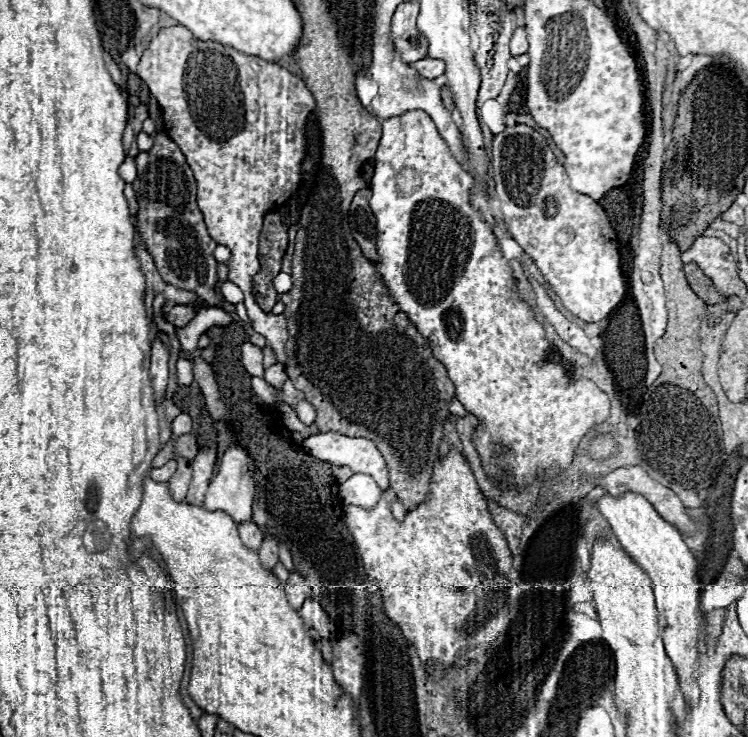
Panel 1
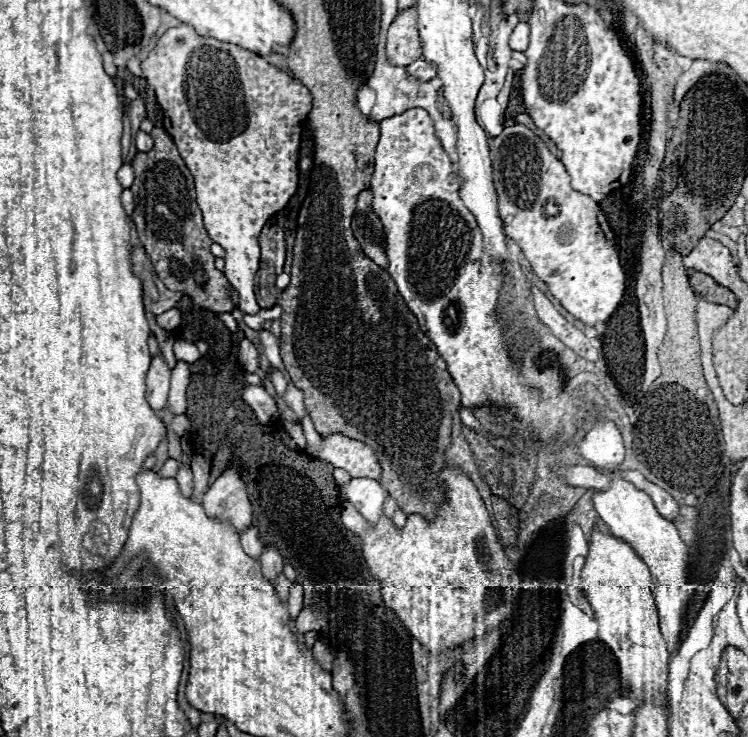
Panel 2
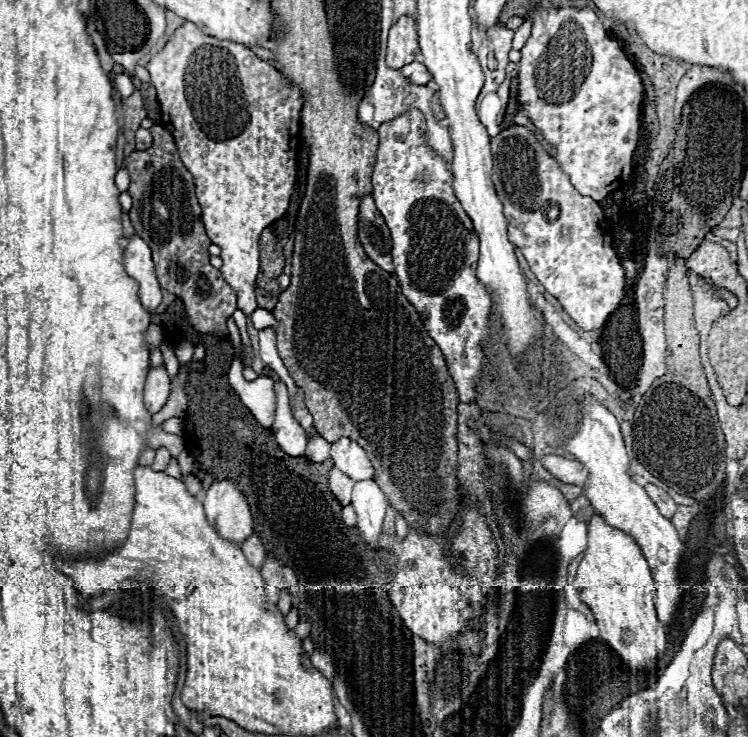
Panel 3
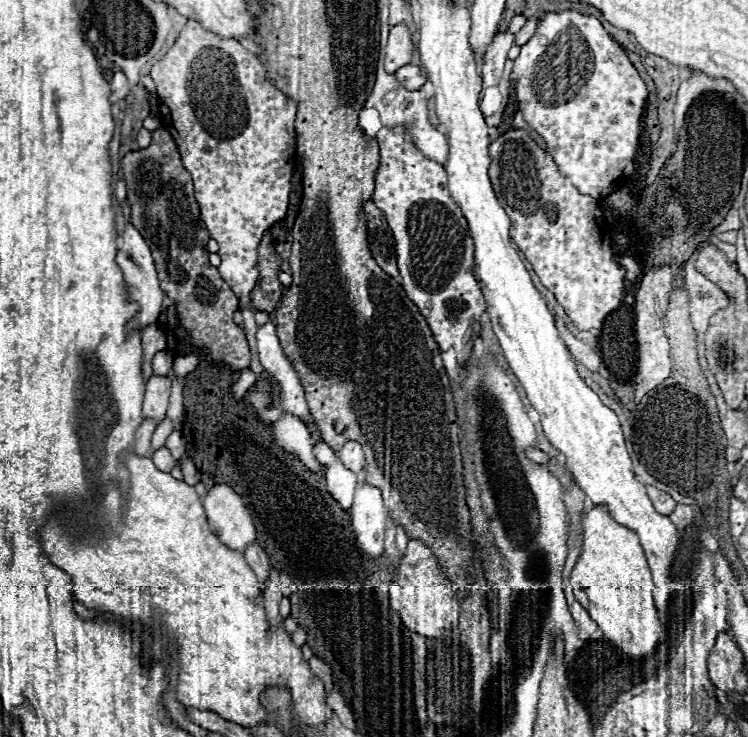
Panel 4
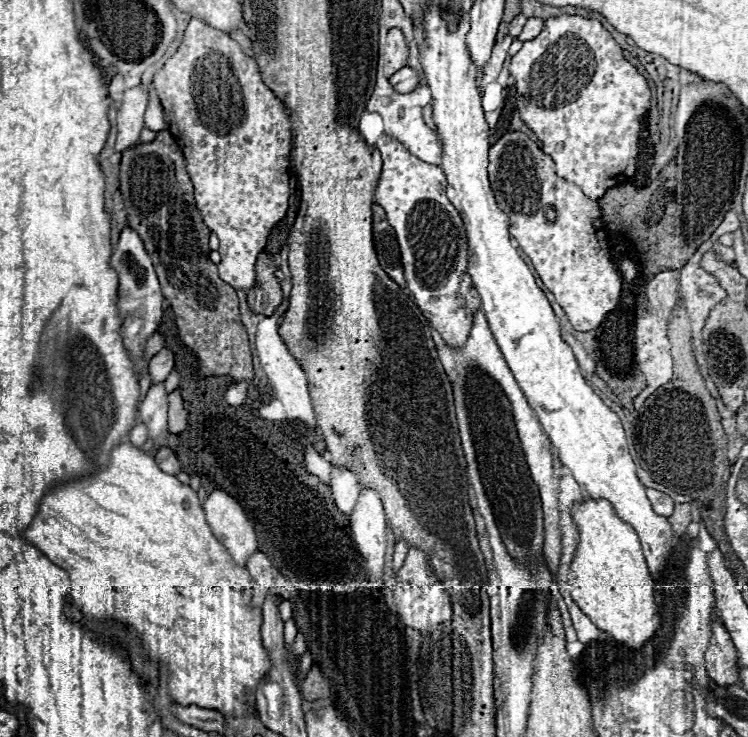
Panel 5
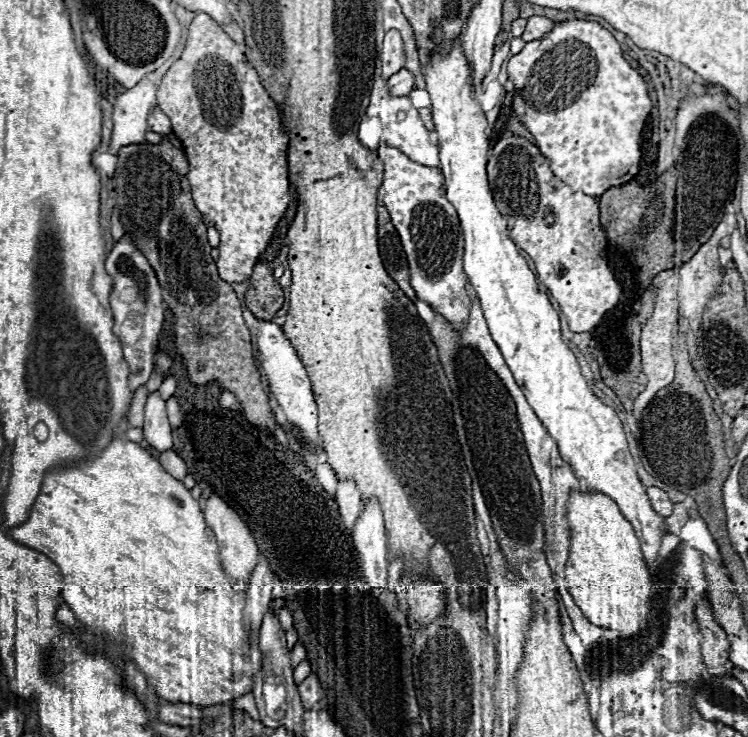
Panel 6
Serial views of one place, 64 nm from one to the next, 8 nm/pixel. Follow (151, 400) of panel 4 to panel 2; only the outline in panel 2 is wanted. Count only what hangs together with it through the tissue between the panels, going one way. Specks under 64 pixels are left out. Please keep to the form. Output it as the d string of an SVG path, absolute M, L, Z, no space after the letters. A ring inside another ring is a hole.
M158 354L150 362L150 370L146 376L146 400L154 412L158 412L166 406L168 386L170 386L170 370L168 370L162 354Z

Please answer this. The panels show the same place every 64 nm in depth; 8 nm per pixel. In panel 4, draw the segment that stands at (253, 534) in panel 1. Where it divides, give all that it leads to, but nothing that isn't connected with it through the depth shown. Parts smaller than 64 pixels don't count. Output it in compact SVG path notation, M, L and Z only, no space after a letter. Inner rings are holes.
M252 544L252 546L246 548L244 556L246 556L248 566L254 570L256 580L260 582L260 588L262 588L262 586L268 582L268 574L270 574L270 560L268 560L268 554L266 554L258 544Z

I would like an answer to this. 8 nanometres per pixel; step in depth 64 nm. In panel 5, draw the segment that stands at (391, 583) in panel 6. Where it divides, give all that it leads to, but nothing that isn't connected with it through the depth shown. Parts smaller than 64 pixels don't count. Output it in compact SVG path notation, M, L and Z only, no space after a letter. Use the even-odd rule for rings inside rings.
M398 542L396 544L396 548L394 548L394 560L392 560L392 576L396 576L398 574L398 570L400 570L400 566L404 564L404 558L406 558L406 552L408 552L408 546L404 544L404 542Z

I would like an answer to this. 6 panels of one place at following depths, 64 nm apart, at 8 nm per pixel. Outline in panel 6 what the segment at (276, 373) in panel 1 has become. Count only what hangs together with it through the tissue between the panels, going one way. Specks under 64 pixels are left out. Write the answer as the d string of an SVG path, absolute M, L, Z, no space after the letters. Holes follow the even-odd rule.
M324 462L324 464L318 464L316 472L318 472L318 480L320 480L322 488L324 488L330 496L336 498L336 484L338 484L338 478L336 478L336 474L332 472L332 468Z

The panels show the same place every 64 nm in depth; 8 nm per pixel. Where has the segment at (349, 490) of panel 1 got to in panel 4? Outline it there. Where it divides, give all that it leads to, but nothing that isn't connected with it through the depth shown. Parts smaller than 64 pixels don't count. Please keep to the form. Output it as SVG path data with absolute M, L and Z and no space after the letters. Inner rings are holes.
M370 484L358 486L350 512L352 528L362 552L372 560L380 560L384 554L384 530L388 520L380 490Z

